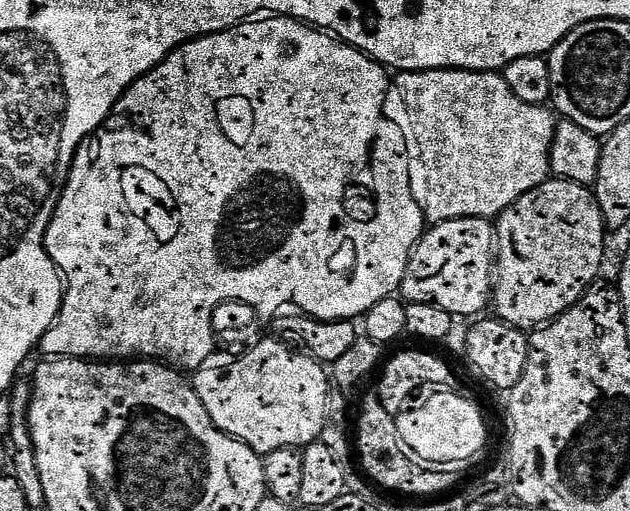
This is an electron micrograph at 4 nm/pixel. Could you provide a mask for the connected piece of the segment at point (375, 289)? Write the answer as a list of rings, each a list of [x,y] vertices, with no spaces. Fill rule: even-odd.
[[[266,16],[261,20],[251,20],[242,23],[240,26],[233,26],[231,30],[225,30],[219,34],[209,34],[203,38],[195,38],[193,42],[186,42],[183,46],[173,50],[160,65],[144,75],[130,85],[130,89],[122,95],[120,101],[114,106],[114,113],[110,115],[108,121],[105,123],[103,129],[97,131],[79,149],[78,153],[74,155],[74,165],[70,168],[70,181],[66,183],[66,190],[62,194],[62,199],[58,201],[58,211],[54,213],[52,224],[46,233],[46,250],[50,253],[50,259],[58,266],[58,269],[64,279],[64,297],[62,300],[62,311],[58,313],[58,320],[54,327],[44,335],[40,343],[40,350],[46,353],[51,359],[56,358],[85,358],[87,360],[153,360],[163,363],[171,368],[177,368],[182,372],[193,372],[204,364],[204,359],[210,353],[212,348],[215,330],[214,318],[212,312],[219,303],[223,303],[225,299],[245,299],[247,303],[256,304],[262,310],[274,310],[274,306],[281,306],[282,302],[286,302],[286,298],[294,298],[294,302],[302,302],[304,307],[312,308],[318,306],[320,300],[318,298],[326,298],[325,312],[330,318],[342,318],[342,314],[363,314],[368,313],[376,304],[380,304],[380,300],[397,295],[402,288],[402,281],[406,276],[406,269],[410,264],[410,255],[414,252],[414,247],[422,241],[422,235],[427,229],[428,221],[420,216],[418,207],[415,206],[414,192],[404,192],[405,196],[398,198],[389,198],[386,194],[370,194],[370,190],[366,187],[367,178],[369,181],[376,184],[384,184],[393,180],[397,174],[398,169],[402,168],[404,175],[409,176],[404,184],[404,190],[432,190],[432,197],[430,197],[430,219],[431,223],[437,224],[440,222],[451,222],[452,220],[460,220],[461,218],[488,218],[491,220],[497,219],[510,206],[515,206],[524,195],[532,192],[537,186],[542,185],[551,177],[552,171],[550,168],[550,153],[552,152],[552,144],[554,143],[554,134],[558,130],[559,119],[556,117],[553,109],[546,106],[533,106],[532,104],[524,104],[524,100],[520,100],[520,96],[516,96],[516,92],[512,92],[512,88],[508,88],[505,77],[498,72],[487,72],[484,70],[411,70],[409,72],[402,72],[397,75],[398,78],[398,94],[402,97],[402,102],[406,106],[391,106],[386,102],[386,93],[390,90],[390,82],[386,79],[388,75],[387,67],[381,66],[373,58],[369,58],[361,50],[355,49],[354,46],[347,45],[346,42],[339,40],[328,32],[323,32],[321,29],[307,26],[305,21],[297,18],[279,18],[277,16]],[[372,104],[374,112],[385,112],[385,114],[376,114],[376,116],[385,116],[387,121],[386,134],[392,132],[392,136],[400,140],[400,145],[389,145],[389,147],[380,151],[371,147],[368,151],[368,156],[352,156],[354,152],[350,150],[360,150],[360,148],[352,148],[354,142],[350,142],[350,128],[354,132],[354,128],[364,128],[364,122],[356,122],[356,118],[364,118],[366,114],[366,106]],[[381,155],[386,164],[383,165],[384,172],[376,172],[376,158]],[[352,158],[368,158],[364,162],[364,172],[360,172],[358,164],[354,164],[354,170],[348,166],[348,162],[352,162]]]

